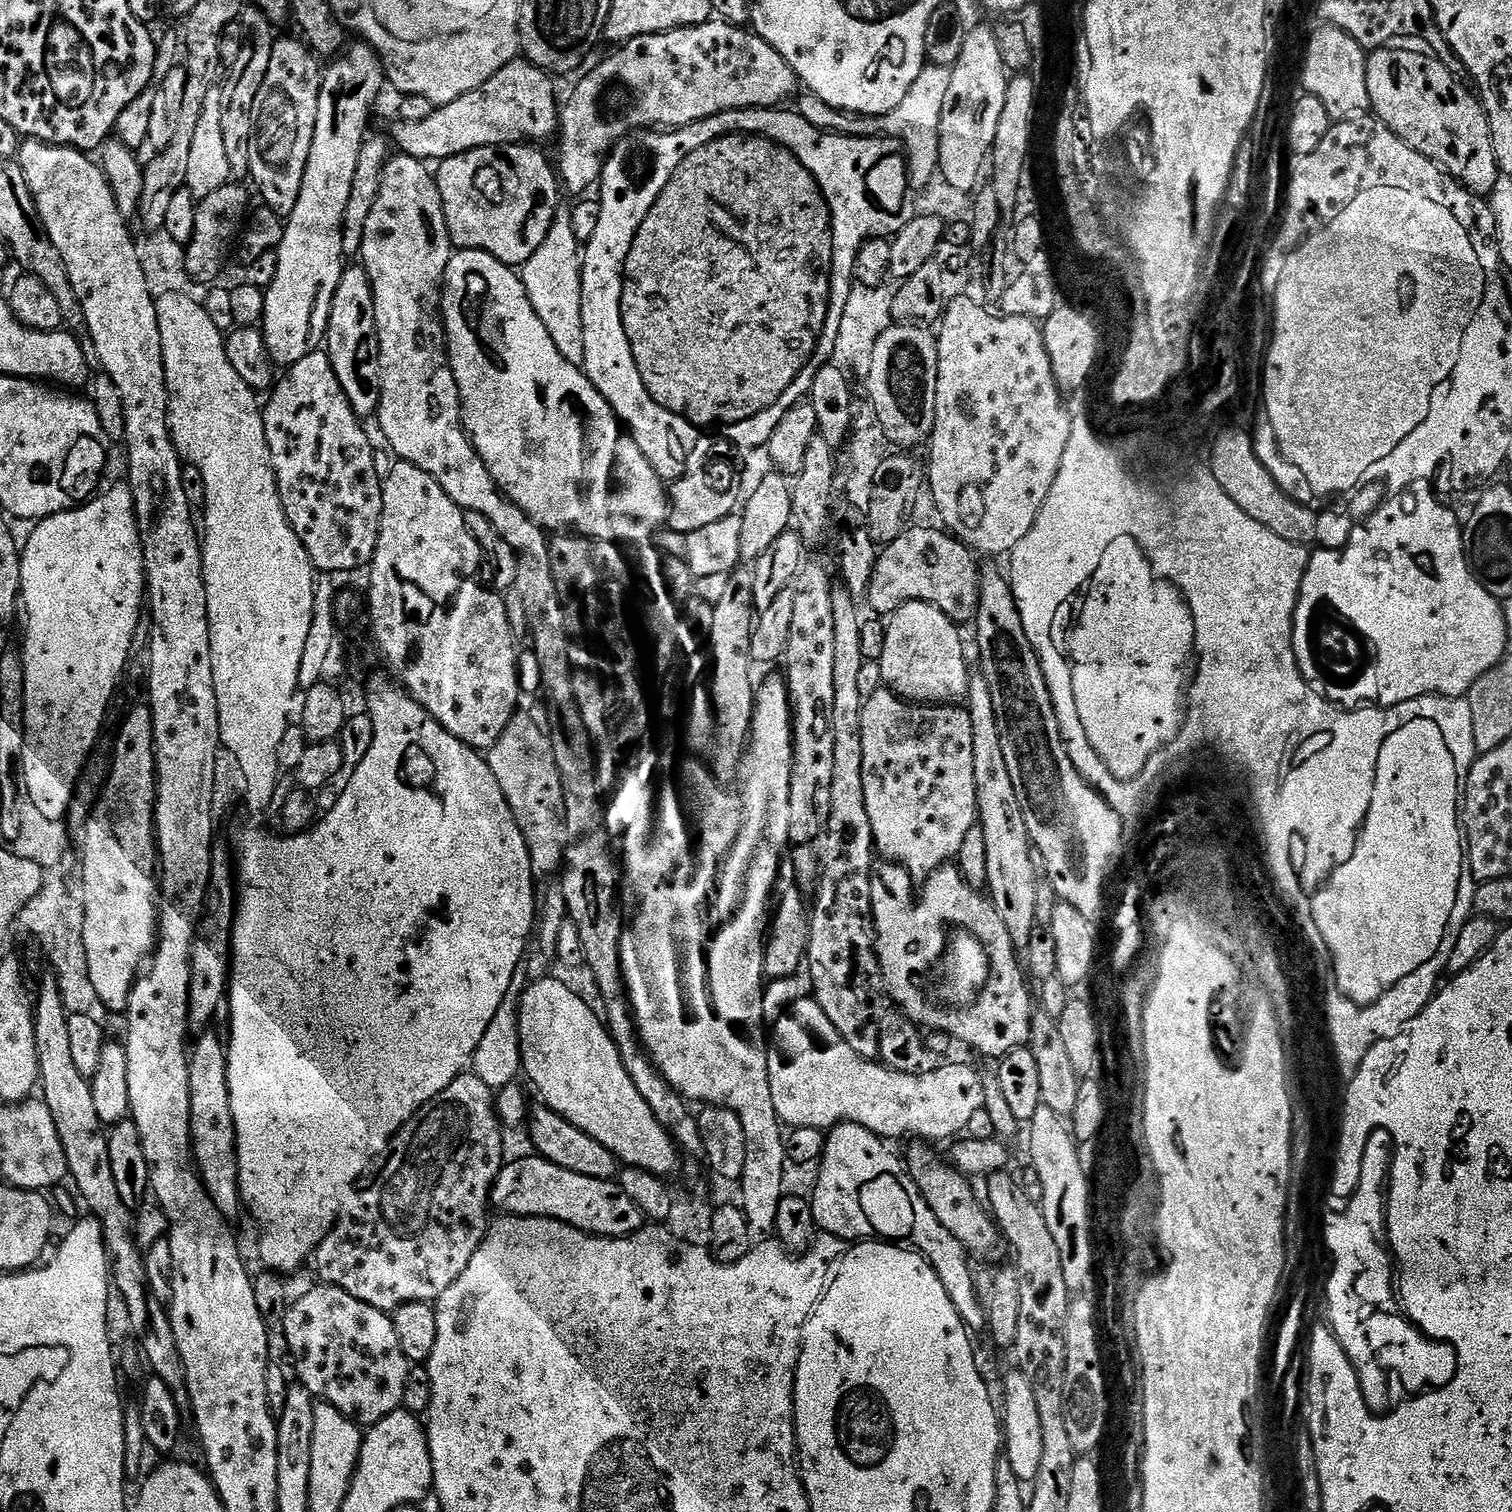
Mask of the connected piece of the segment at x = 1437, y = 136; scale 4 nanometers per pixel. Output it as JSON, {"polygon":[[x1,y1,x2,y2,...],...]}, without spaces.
{"polygon":[[1385,46,1367,53,1366,90,1370,94,1370,108,1377,120,1381,120,1404,143,1408,143,1418,154,1440,165,1448,175,1456,177,1472,193,1488,198,1495,183,1502,175,1496,155,1488,116,1483,103,1471,87,1467,88,1461,77,1450,74,1441,60,1424,52,1411,52,1400,46]]}

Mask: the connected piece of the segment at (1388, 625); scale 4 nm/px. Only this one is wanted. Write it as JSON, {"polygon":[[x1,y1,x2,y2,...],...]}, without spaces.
{"polygon":[[1419,487,1418,490,1401,496,1395,504,1384,508,1384,511,1380,512,1376,516,1376,520,1372,520,1372,524,1368,524,1368,527,1360,528,1360,532,1356,532,1356,536,1352,537,1352,548,1348,548,1348,557,1344,563,1344,580,1347,584,1354,584,1354,590,1360,592,1358,607,1354,610,1356,624,1360,624,1360,628,1364,628,1364,632,1368,632,1368,636,1372,636,1372,640,1376,640,1380,648,1380,660,1384,665,1378,677,1380,679,1378,691,1385,708,1413,700,1419,696,1463,697,1472,689,1474,682,1478,682,1478,678,1482,678,1482,674,1486,674,1486,670,1490,670,1505,659,1507,653,1504,651,1508,648,1508,620,1504,617,1503,610,1500,609,1501,601,1497,597,1491,596,1480,585,1479,578,1472,572,1472,567,1464,556,1464,534,1461,521,1459,519,1456,521,1456,516,1450,508,1447,503,1435,504,1429,496,1428,490]]}

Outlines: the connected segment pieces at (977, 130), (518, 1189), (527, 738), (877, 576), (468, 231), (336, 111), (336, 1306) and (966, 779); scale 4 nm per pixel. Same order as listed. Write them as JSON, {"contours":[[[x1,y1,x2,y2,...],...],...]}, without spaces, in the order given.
{"contours":[[[969,27,962,42,962,54,958,54,958,62,951,70,950,90,946,93,946,102,942,102,938,172,954,191,965,194,977,187,976,179,983,168,985,171,994,134,998,134,998,118,1002,118,1002,106,1006,106,1010,73,1002,62,995,31,991,27]],[[539,1154,531,1155,524,1156,521,1160,509,1159,500,1169,490,1197,490,1204,493,1209,501,1208,504,1211,501,1213,511,1214,516,1218,557,1220,563,1224,569,1224,580,1232,586,1232,590,1236,607,1236,609,1238,632,1236,645,1227,644,1212,638,1210,638,1205,629,1198,626,1190,622,1190,622,1186,615,1179,586,1178,586,1174,574,1174,574,1170,566,1170,554,1162,545,1160]],[[516,714,502,730,494,746,487,749,486,759,494,778,498,778,498,786,502,786,502,794,522,830,522,838,526,838,533,873,559,873,564,862,564,799,562,798,562,778,558,774,558,762,554,762,554,750,547,731,541,725,539,728,530,717]],[[909,526,900,537,883,545,866,593,866,601,876,611,873,613,891,614,903,604,921,600,942,610,942,614,955,620,957,625,964,626,967,620,968,623,975,621,981,573,981,569,976,568,977,557,961,540,937,528]],[[528,142,495,144,492,148,475,148,439,161,434,175,453,249,473,248,498,258,498,262,503,264,523,266,534,250,546,242,546,234,554,222,556,209,562,204,562,184,553,161,551,164,536,148,539,147]],[[367,42,359,43,353,48,351,45,339,59,329,63,332,65,329,68,327,65,323,73,318,98,318,118,314,126,314,142,310,146,306,174,302,178,302,190,298,194,294,210,286,217,282,242,279,248,275,249,278,270,274,274,274,282,270,282,264,293,262,331,272,362,276,366,291,366,294,362,306,358,306,354,317,351,325,343,334,294,338,290,338,282,346,267,342,246,346,202,350,202,350,186,354,186,354,170,358,170,358,154,369,131,368,119,372,116,372,107,375,106,380,91,386,88,384,66,376,51]],[[323,1282,317,1283,317,1288,309,1290,305,1296,300,1296,291,1301,288,1311,285,1312,282,1321,284,1327,284,1340,288,1343,288,1348,292,1351,292,1360,296,1363,295,1379,306,1390,310,1390,310,1394,317,1400,326,1404,334,1405,343,1416,348,1416,355,1420,361,1426,371,1426,377,1424,382,1418,386,1418,391,1412,397,1411,404,1403,404,1391,406,1390,406,1378,410,1367,406,1354,403,1353,402,1345,399,1341,398,1334,395,1332,395,1322,389,1313,378,1310,374,1306,370,1306,366,1302,362,1302,358,1298,354,1298,350,1294,346,1294,346,1290,334,1288,331,1284]],[[881,690,874,693,868,699,865,699,864,709,862,710,862,791,866,794,866,814,870,814,870,830,874,830,875,851,884,855,885,861,900,865,903,871,908,872,914,878,927,878,939,868,945,867,949,862,955,861,958,850,966,838,966,834,971,828,977,827,978,813,976,810,976,779,974,778,974,726,970,726,970,714,967,707,964,706,929,706,926,704,917,704,907,700,900,699,895,692,891,690]]]}

